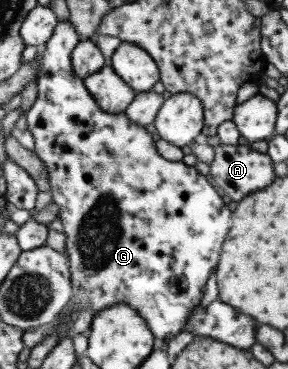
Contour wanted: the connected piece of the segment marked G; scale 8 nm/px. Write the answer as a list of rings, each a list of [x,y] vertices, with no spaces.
[[[70,21],[59,23],[52,40],[44,46],[45,53],[42,69],[40,70],[37,88],[38,98],[27,112],[28,130],[32,134],[35,143],[35,154],[45,163],[50,182],[51,192],[54,201],[60,209],[60,221],[62,222],[64,232],[67,234],[67,254],[72,270],[72,284],[75,295],[72,298],[72,307],[74,313],[79,315],[87,307],[91,307],[93,315],[115,305],[117,303],[126,303],[136,309],[141,317],[144,317],[155,334],[158,347],[165,349],[169,341],[173,341],[181,331],[186,329],[194,309],[201,305],[203,295],[207,291],[207,283],[211,279],[213,270],[217,270],[218,264],[223,253],[224,243],[229,232],[232,229],[232,212],[227,207],[228,199],[213,183],[207,181],[207,177],[201,175],[194,166],[185,165],[181,161],[168,161],[159,154],[155,139],[151,133],[145,129],[145,126],[134,122],[126,112],[120,114],[107,113],[89,92],[83,78],[77,76],[72,55],[77,45],[83,39],[77,33],[75,25]]]

